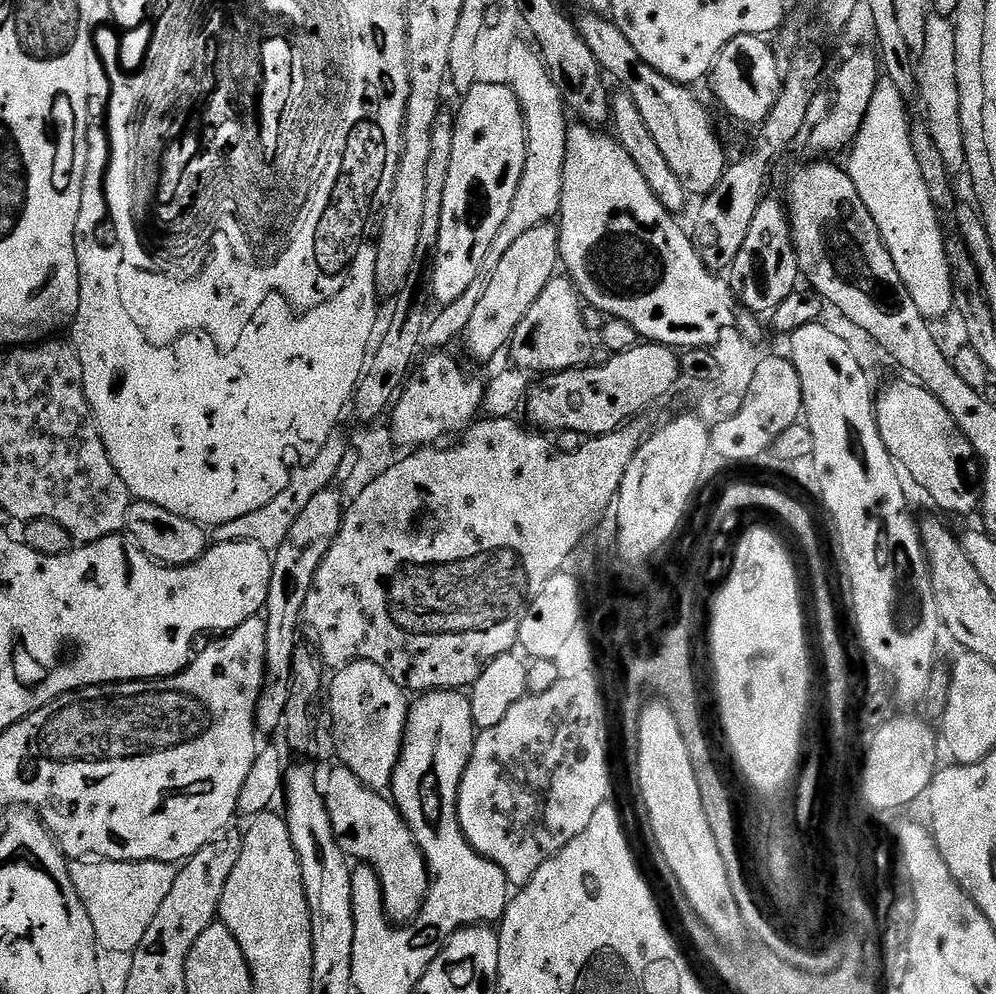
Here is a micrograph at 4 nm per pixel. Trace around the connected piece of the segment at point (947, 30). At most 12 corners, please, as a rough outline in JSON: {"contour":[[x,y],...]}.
{"contour":[[933,15],[916,76],[950,174],[970,154],[958,119],[954,24]]}

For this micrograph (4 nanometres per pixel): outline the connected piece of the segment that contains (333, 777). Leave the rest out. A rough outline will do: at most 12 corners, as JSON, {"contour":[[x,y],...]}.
{"contour":[[332,766],[322,791],[345,857],[375,872],[384,915],[415,920],[430,877],[387,795]]}

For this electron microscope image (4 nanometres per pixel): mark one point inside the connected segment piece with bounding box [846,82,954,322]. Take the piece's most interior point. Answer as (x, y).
(882, 166)

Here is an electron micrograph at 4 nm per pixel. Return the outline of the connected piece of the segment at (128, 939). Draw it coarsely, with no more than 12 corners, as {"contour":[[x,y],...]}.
{"contour":[[157,860],[68,865],[96,943],[131,954],[177,869]]}

